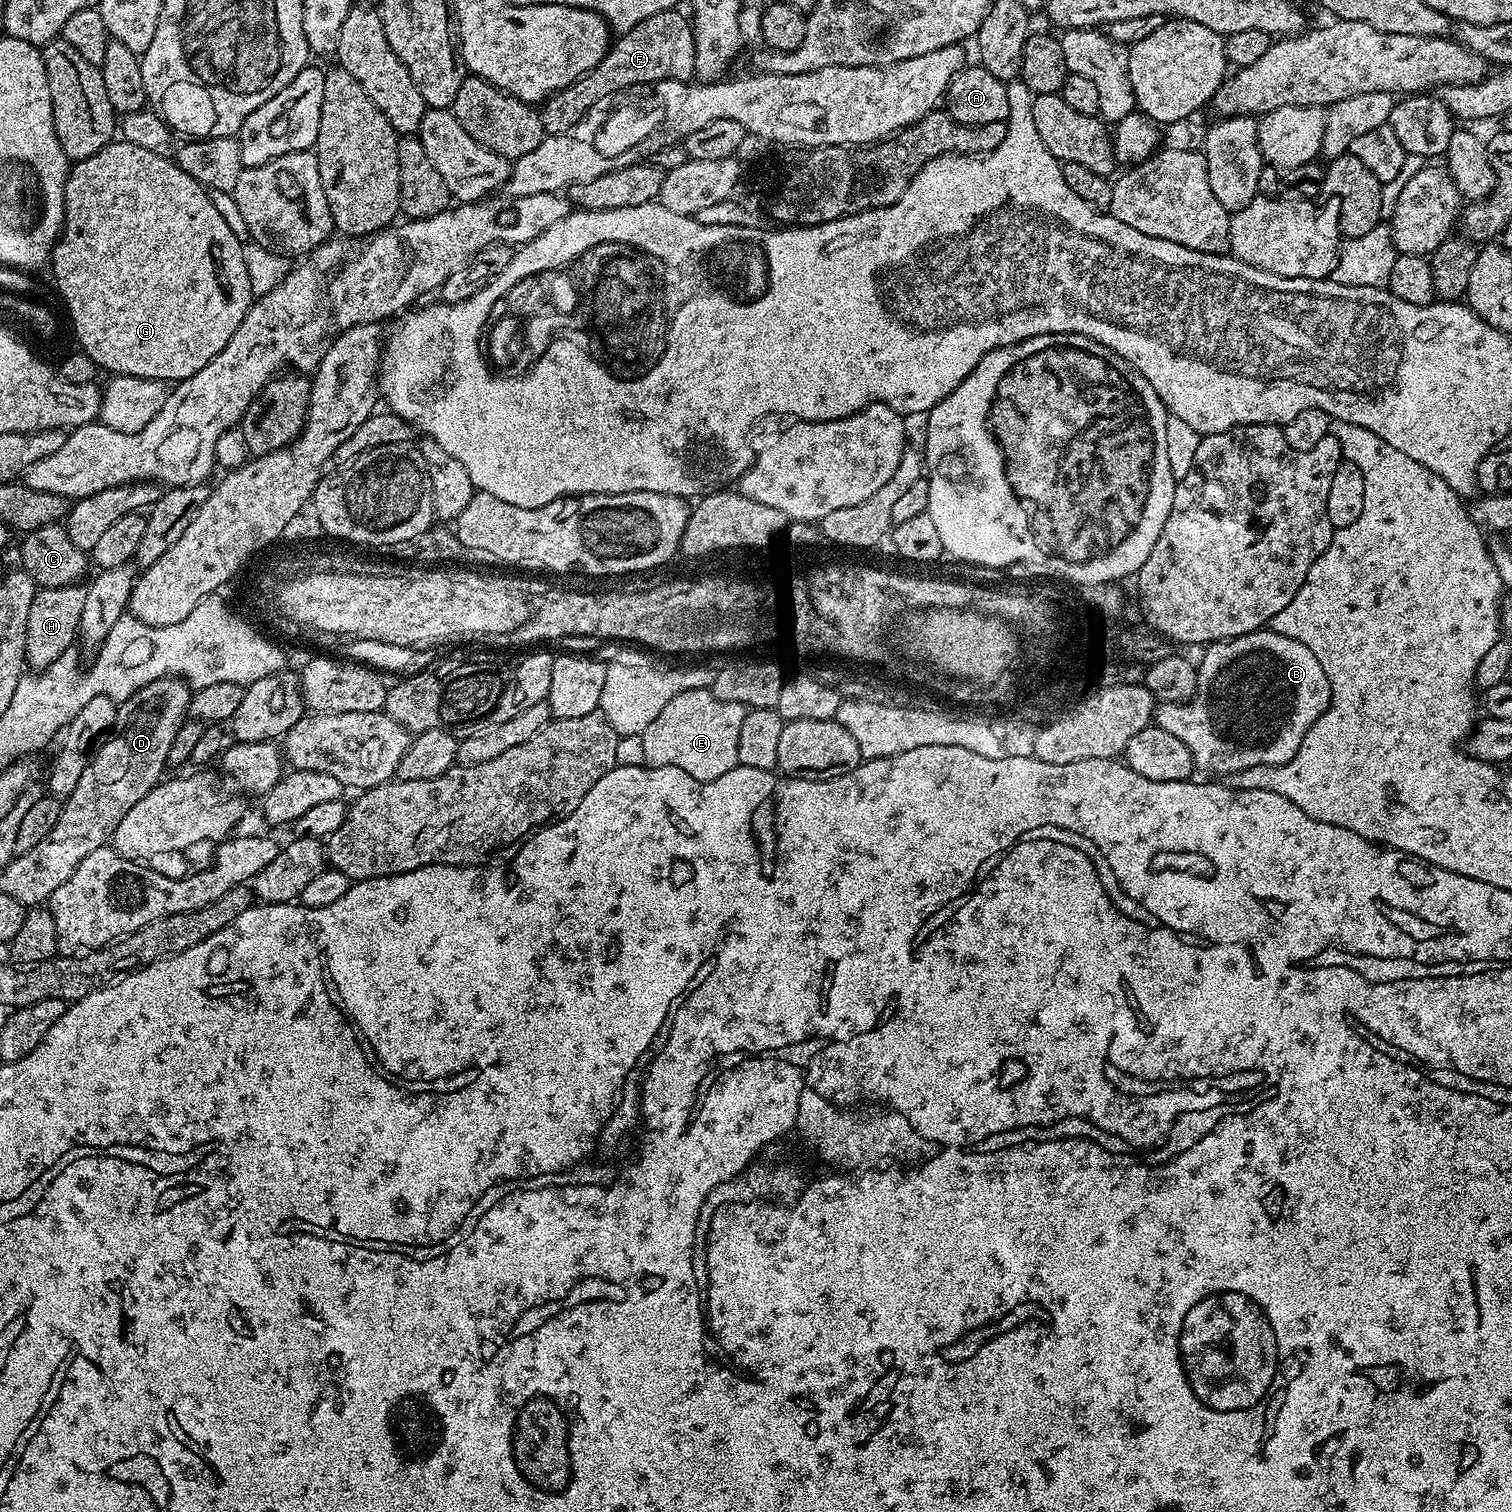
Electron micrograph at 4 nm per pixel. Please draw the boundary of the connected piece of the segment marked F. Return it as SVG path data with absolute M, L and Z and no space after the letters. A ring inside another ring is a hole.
M680 10L659 12L638 22L628 32L617 35L608 53L582 78L560 92L553 92L539 109L545 136L563 136L571 133L583 121L594 102L602 102L615 92L633 88L639 84L659 85L659 80L688 82L696 71L696 43L692 33L692 21Z

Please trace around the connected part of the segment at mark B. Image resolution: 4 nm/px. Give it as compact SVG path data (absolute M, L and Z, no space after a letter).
M1271 630L1216 640L1201 652L1196 664L1196 693L1182 704L1161 703L1154 713L1155 727L1174 734L1190 750L1193 765L1208 772L1231 774L1250 770L1250 766L1267 768L1290 762L1298 754L1306 730L1318 722L1332 700L1326 670L1314 653L1302 642Z

